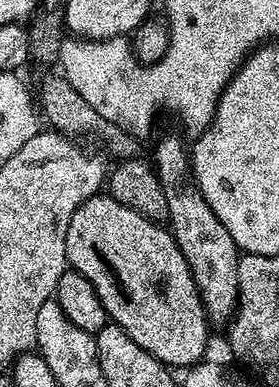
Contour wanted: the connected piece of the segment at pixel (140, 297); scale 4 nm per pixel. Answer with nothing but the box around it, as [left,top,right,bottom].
[66,194,212,370]

